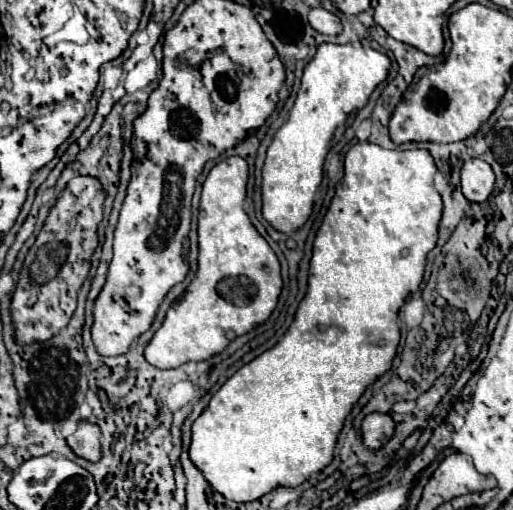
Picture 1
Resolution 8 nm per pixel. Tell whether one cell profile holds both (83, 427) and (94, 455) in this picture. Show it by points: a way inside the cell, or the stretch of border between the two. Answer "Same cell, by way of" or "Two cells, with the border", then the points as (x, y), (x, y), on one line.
Same cell, by way of (87, 442)

